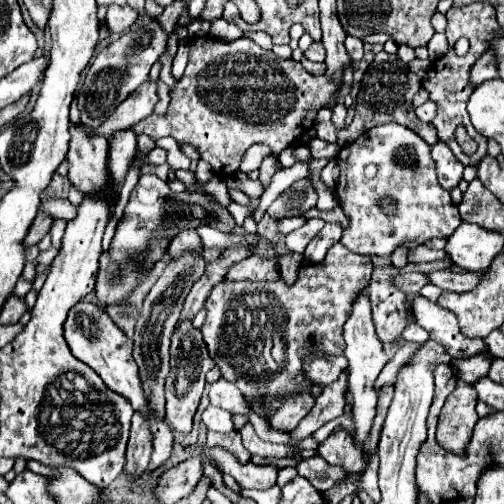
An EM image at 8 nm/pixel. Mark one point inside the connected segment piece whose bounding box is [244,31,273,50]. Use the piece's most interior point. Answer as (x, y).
(261, 38)

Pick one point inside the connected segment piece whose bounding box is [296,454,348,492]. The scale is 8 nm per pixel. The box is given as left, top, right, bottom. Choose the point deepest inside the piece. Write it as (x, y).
(315, 469)

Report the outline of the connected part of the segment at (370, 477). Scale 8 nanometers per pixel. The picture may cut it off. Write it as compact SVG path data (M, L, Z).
M377 453L370 456L370 464L366 472L362 474L362 490L366 490L374 502L381 498L381 492L378 486L379 456Z

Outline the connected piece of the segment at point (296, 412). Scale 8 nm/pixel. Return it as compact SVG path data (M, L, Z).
M306 390L306 392L300 392L300 394L286 394L284 398L284 406L280 410L276 410L270 418L270 424L276 428L276 430L286 430L290 432L292 428L296 428L296 424L310 412L312 404L316 400L312 398L312 394Z

